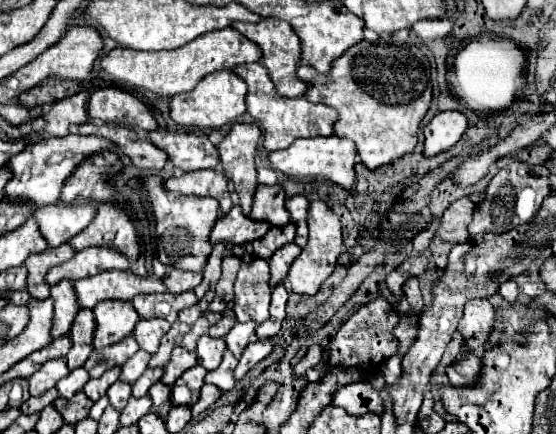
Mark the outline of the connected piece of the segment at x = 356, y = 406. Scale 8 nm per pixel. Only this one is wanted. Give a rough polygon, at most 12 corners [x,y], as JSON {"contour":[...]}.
{"contour":[[350,383],[332,403],[352,415],[382,413],[382,399],[370,383]]}

